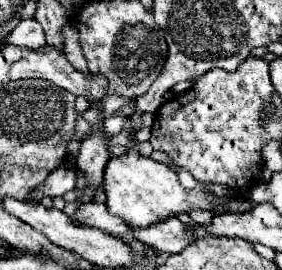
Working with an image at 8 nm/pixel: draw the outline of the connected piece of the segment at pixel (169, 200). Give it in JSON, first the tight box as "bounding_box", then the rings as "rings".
{"bounding_box":[104,139,224,229],"rings":[[[136,139],[128,143],[128,153],[122,157],[112,157],[104,169],[104,191],[106,191],[106,207],[112,215],[120,217],[130,229],[150,227],[172,219],[180,213],[190,215],[190,211],[218,211],[224,207],[216,201],[216,195],[208,187],[184,189],[178,181],[178,175],[164,163],[158,163],[150,157],[142,157],[136,151]]]}

